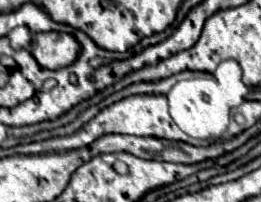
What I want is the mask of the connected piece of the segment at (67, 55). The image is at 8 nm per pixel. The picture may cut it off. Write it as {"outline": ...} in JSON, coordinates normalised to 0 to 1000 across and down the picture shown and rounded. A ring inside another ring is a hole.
{"outline":[[[146,158],[123,198],[123,277],[161,337],[222,347],[268,327],[299,277],[299,208],[253,158]]]}

